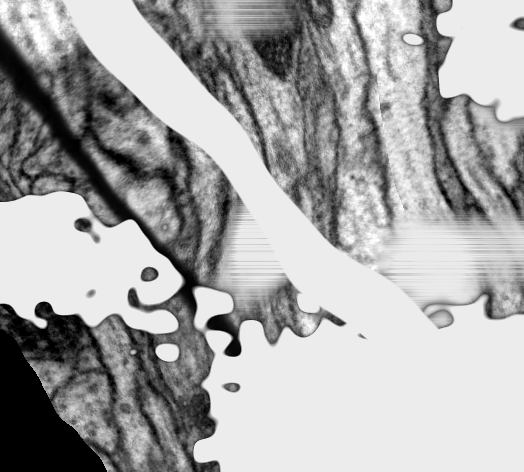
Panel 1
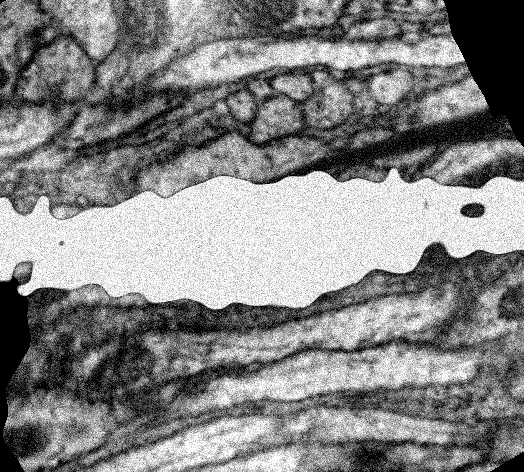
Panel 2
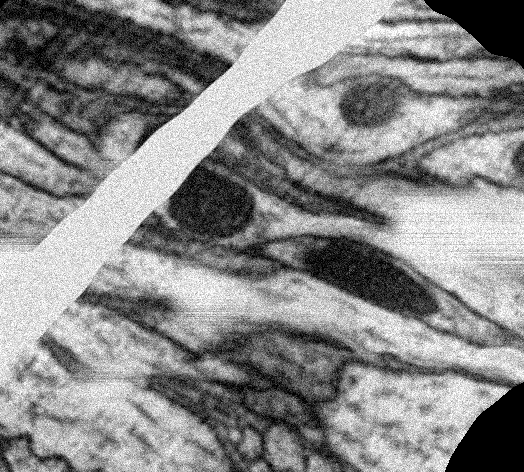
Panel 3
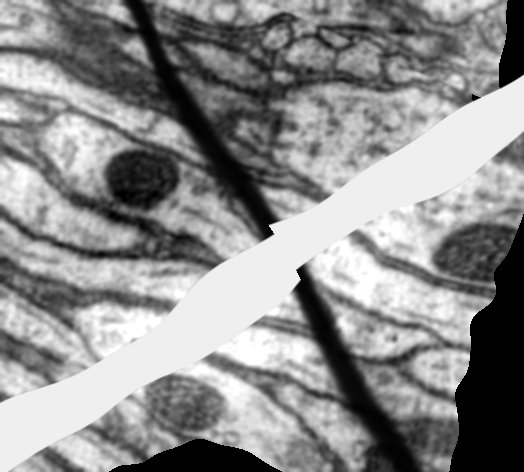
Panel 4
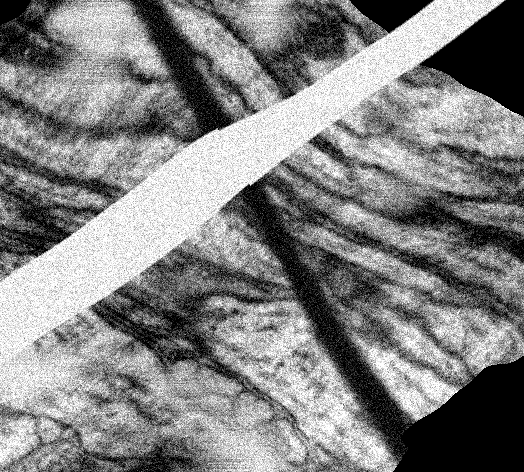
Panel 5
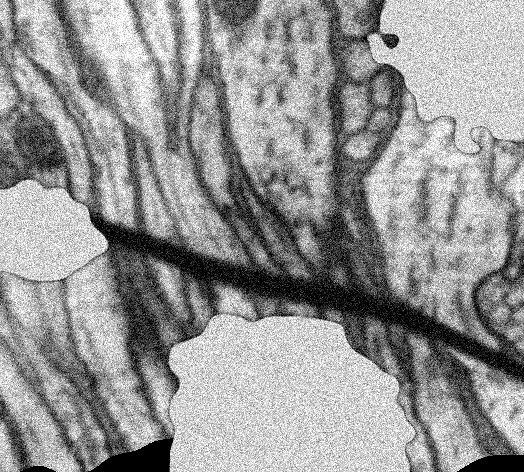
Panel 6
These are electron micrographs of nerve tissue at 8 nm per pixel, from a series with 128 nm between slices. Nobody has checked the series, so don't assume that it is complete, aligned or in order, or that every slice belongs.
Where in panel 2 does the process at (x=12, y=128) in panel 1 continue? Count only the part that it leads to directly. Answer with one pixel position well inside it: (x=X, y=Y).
(x=385, y=27)

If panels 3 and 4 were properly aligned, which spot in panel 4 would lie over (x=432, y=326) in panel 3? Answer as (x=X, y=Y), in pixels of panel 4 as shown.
(x=339, y=301)

